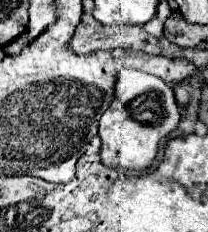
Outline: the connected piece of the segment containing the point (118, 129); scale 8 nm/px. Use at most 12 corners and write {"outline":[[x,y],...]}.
{"outline":[[122,68],[100,118],[100,162],[146,170],[180,108],[160,78]]}

